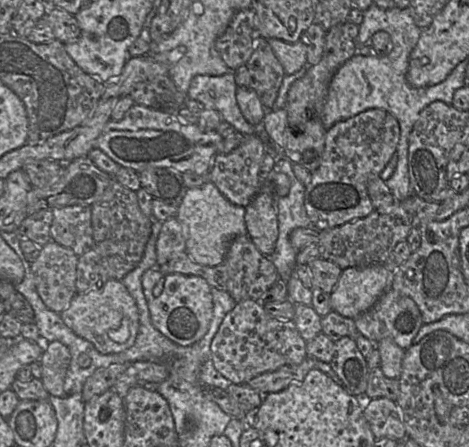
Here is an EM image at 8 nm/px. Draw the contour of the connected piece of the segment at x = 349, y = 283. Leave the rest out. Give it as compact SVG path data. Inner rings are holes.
M384 265L343 269L330 294L332 311L355 319L370 309L391 286L391 275Z

